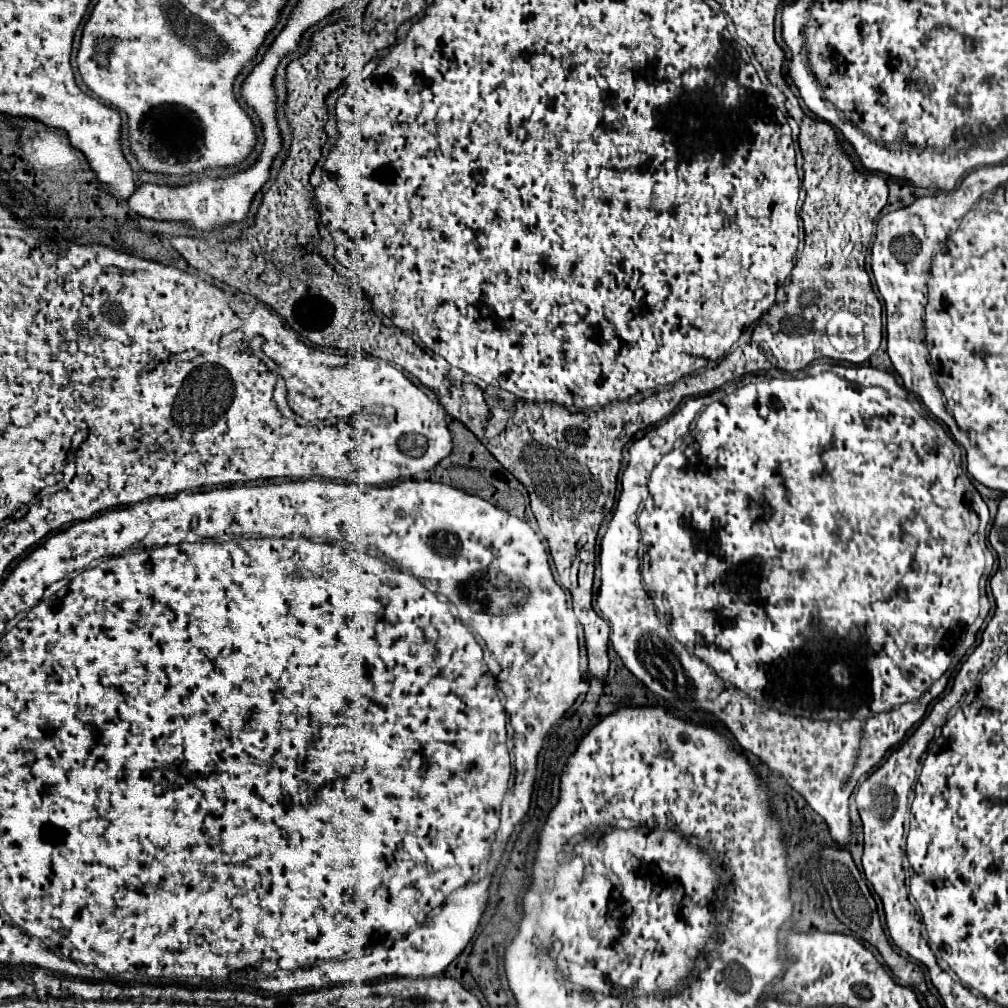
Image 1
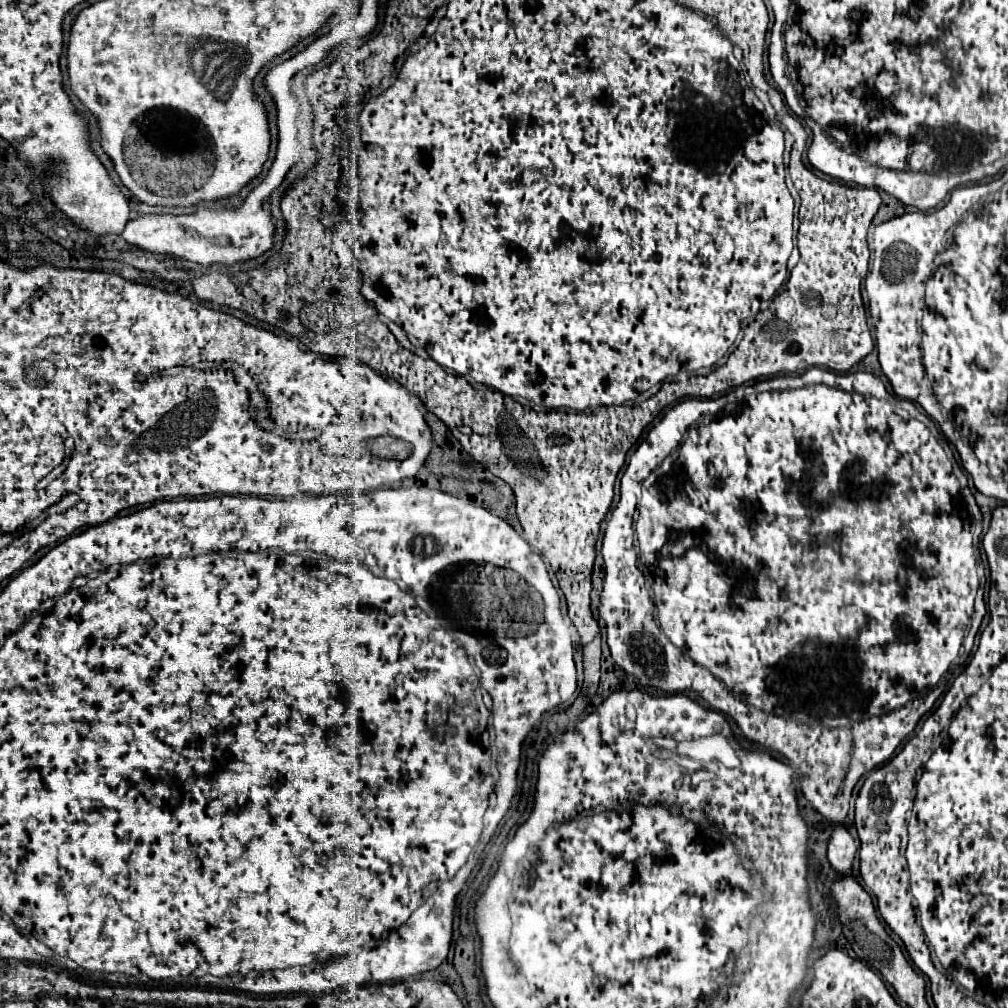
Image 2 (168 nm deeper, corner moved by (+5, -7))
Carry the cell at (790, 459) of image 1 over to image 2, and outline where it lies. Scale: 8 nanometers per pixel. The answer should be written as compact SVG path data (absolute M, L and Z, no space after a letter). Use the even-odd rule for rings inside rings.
M812 367L802 375L784 375L783 378L777 376L757 381L748 390L745 390L745 386L739 386L729 394L719 396L717 400L691 398L687 402L675 404L649 430L645 440L631 454L629 466L621 478L621 500L605 522L601 546L605 580L597 614L605 622L607 644L615 664L621 666L627 674L635 676L645 688L655 688L663 694L699 694L711 710L733 718L745 740L787 758L787 762L799 770L795 772L795 798L803 790L802 796L833 826L827 856L831 866L845 876L851 874L851 864L857 850L855 840L857 844L860 843L855 826L851 825L849 830L845 828L845 816L857 780L863 774L866 777L869 774L867 772L873 768L889 762L887 760L894 758L893 752L899 748L899 744L905 738L907 741L911 738L907 736L915 731L921 716L929 712L937 698L945 693L947 682L943 679L950 674L951 662L955 659L962 661L962 665L967 662L987 613L983 595L986 576L985 572L980 572L984 571L980 557L983 520L967 483L967 474L955 460L951 445L938 426L921 413L915 403L889 394L882 379L872 373L837 374ZM827 714L845 716L851 720L851 726L841 726L829 718L827 722L821 722L821 718Z

